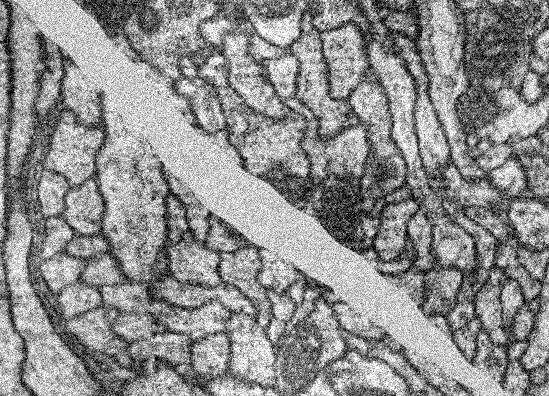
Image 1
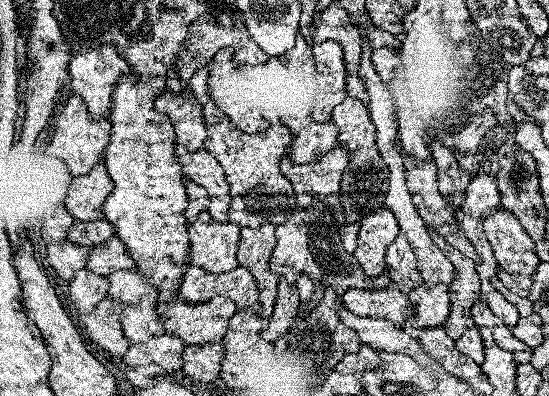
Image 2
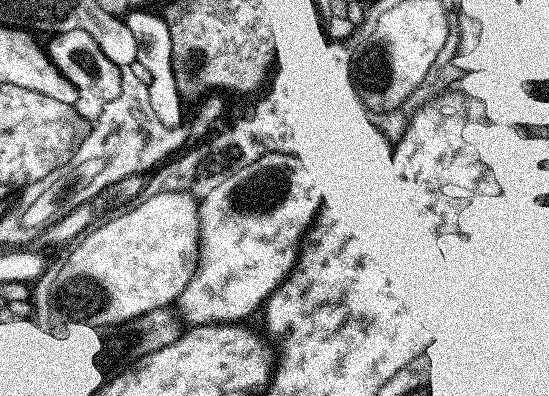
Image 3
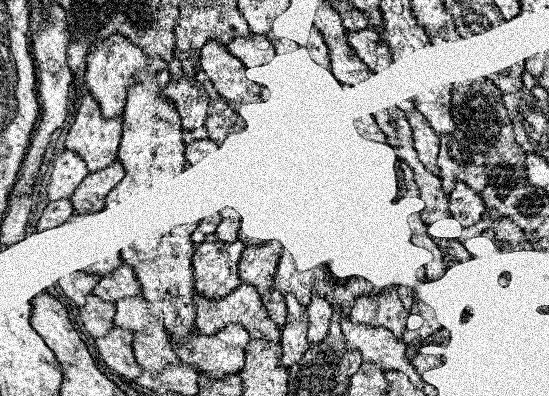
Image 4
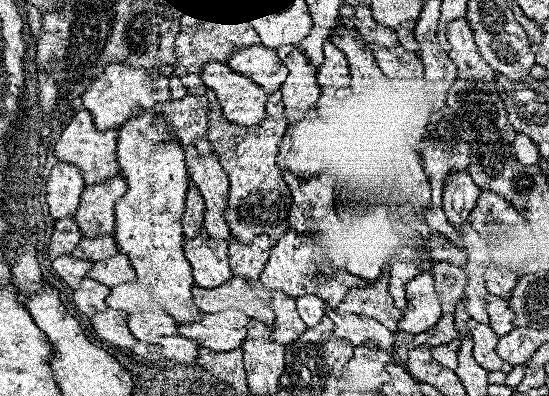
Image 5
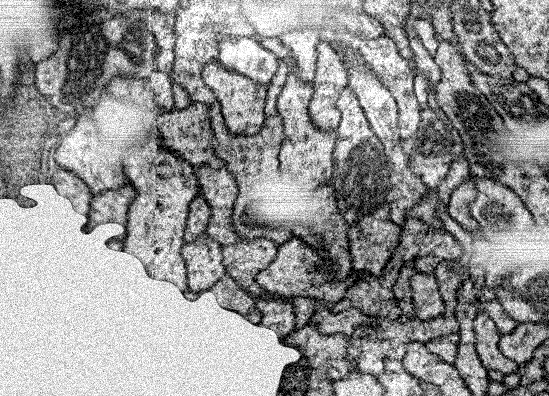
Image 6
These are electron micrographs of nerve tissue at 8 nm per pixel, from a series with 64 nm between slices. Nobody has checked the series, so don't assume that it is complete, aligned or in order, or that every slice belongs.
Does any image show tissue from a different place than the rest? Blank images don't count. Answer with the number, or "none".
3

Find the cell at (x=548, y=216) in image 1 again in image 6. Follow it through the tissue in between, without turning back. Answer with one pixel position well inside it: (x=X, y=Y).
(x=505, y=222)

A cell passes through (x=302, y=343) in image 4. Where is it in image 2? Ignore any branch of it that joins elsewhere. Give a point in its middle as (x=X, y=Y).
(x=288, y=300)

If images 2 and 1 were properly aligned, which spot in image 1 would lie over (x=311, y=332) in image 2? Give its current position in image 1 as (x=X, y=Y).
(x=303, y=339)

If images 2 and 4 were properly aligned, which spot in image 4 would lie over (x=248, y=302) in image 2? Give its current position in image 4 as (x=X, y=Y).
(x=258, y=325)

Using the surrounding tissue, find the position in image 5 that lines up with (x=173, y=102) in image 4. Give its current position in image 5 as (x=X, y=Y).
(x=170, y=113)

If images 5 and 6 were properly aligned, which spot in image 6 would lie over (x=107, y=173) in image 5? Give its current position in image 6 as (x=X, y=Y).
(x=113, y=178)

